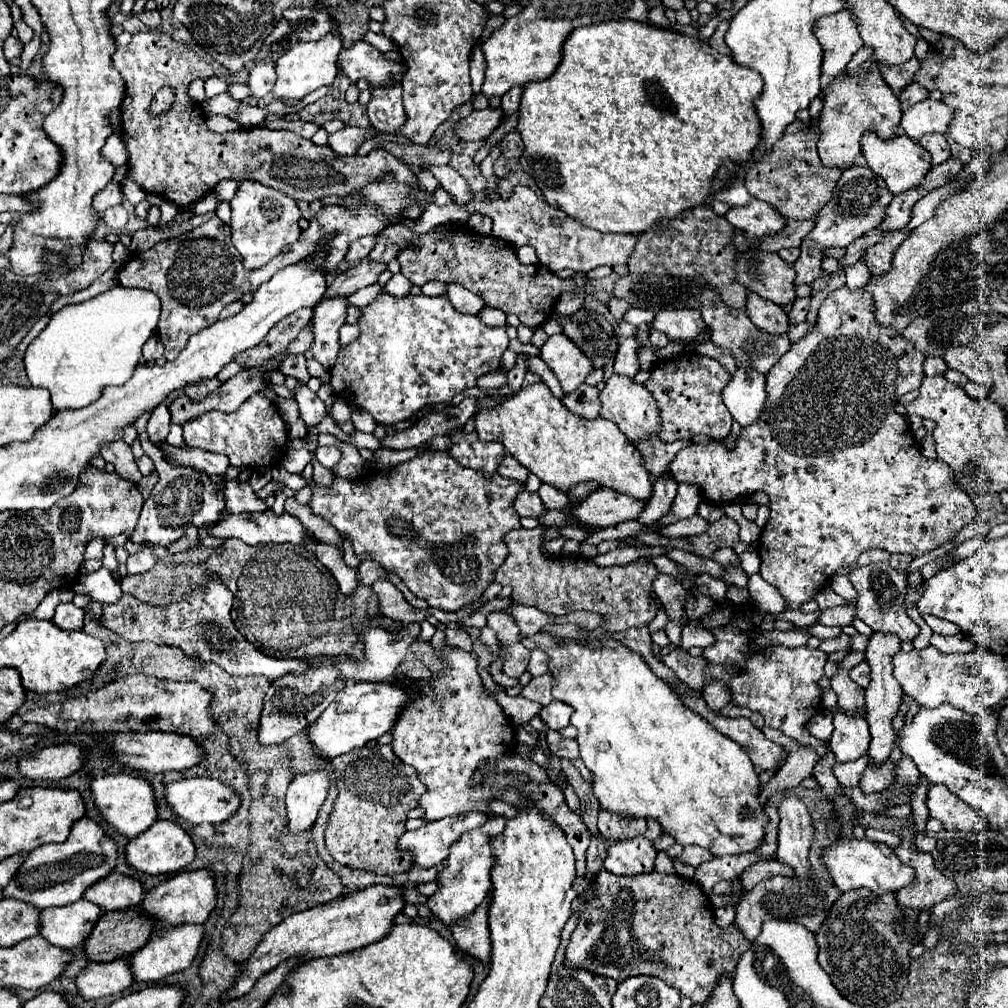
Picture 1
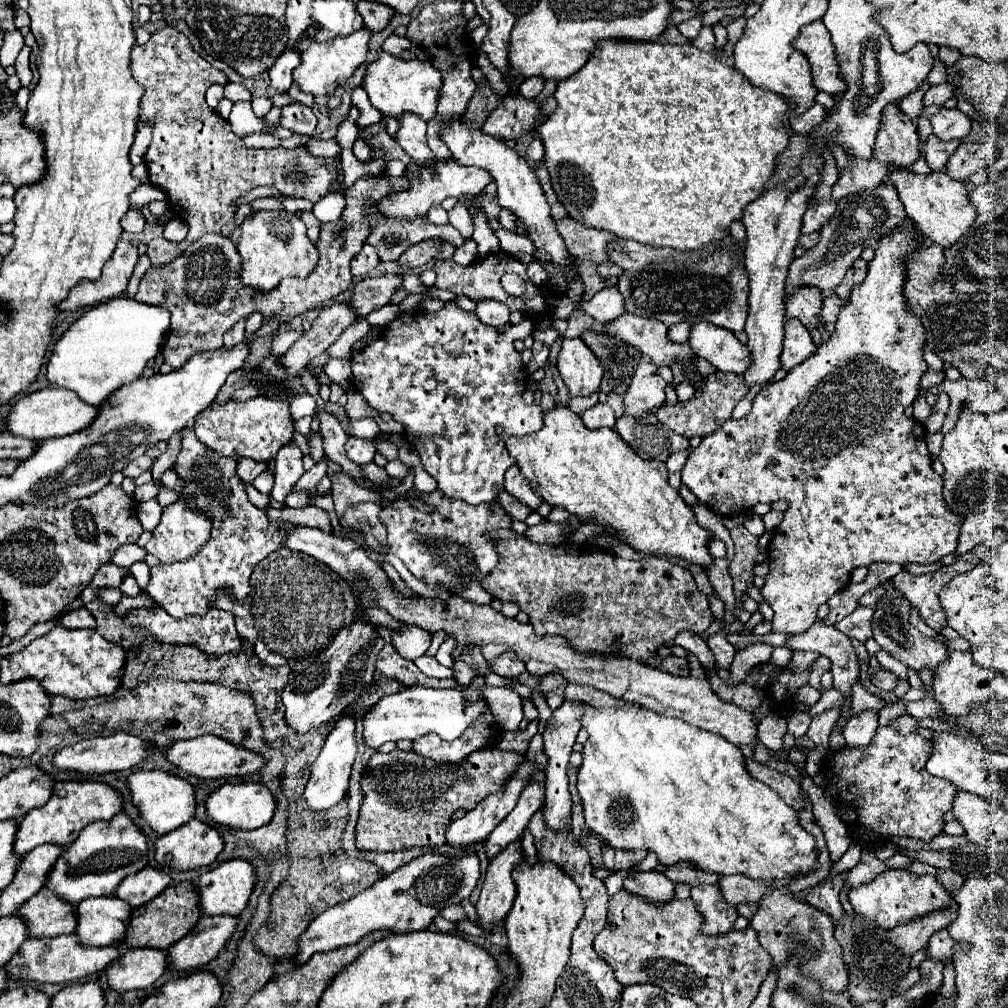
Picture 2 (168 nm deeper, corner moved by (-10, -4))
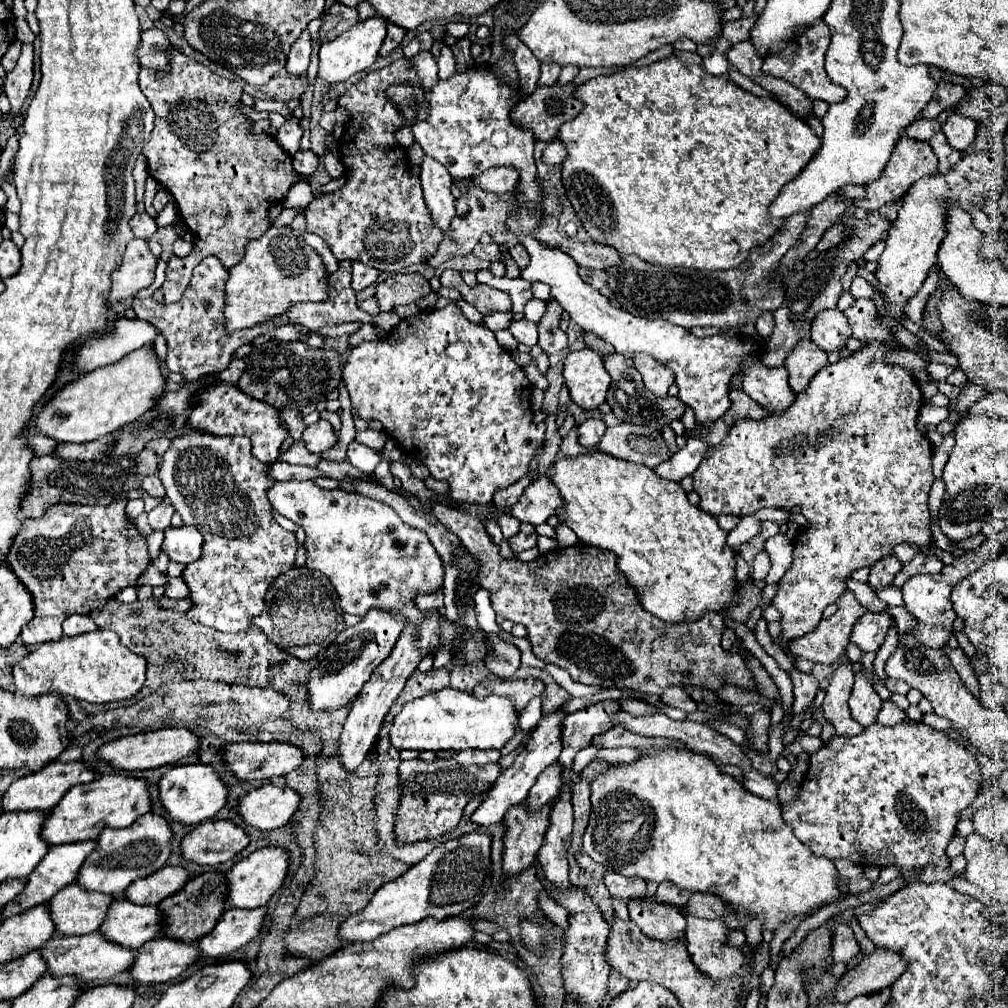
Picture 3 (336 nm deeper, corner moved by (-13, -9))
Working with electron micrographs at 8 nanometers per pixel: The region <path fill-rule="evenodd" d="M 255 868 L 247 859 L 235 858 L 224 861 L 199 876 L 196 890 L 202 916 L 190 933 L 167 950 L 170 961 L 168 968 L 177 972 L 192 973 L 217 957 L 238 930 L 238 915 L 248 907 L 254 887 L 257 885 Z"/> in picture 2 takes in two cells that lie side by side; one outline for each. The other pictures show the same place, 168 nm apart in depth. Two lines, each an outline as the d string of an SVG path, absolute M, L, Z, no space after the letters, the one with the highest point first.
M235 858L224 861L200 875L196 890L202 916L240 915L248 907L254 887L257 885L255 868L247 859Z
M201 916L183 939L170 947L168 968L192 973L213 961L238 930L239 916Z

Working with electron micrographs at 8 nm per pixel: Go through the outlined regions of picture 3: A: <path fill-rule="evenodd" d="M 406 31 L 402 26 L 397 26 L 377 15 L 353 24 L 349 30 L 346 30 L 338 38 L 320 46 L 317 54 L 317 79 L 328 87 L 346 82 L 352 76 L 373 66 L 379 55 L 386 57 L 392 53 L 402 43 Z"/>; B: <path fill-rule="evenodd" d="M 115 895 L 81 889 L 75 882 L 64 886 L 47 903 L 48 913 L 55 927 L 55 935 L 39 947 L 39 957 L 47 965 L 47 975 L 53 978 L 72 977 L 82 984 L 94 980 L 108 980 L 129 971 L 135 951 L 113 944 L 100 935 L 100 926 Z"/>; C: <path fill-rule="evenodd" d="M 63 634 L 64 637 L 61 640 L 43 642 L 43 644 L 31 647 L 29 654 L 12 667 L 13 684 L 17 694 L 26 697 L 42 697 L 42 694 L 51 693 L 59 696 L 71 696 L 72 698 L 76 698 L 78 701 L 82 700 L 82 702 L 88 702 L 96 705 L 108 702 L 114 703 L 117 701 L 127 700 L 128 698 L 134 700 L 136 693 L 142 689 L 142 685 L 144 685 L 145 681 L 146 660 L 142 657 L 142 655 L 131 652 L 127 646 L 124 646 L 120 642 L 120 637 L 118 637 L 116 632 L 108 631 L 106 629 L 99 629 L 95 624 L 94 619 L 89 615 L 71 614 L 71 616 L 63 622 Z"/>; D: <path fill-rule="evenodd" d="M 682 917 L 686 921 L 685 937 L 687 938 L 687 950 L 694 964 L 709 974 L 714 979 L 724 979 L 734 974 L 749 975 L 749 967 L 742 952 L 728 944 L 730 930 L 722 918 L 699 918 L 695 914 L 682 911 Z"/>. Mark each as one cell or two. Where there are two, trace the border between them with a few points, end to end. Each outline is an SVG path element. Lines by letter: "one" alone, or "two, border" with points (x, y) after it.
A: two, border (385, 20), (386, 32), (379, 47), (379, 54)
B: two, border (98, 931), (82, 935), (60, 936), (56, 934)
C: two, border (99, 629), (81, 633), (64, 637)
D: one

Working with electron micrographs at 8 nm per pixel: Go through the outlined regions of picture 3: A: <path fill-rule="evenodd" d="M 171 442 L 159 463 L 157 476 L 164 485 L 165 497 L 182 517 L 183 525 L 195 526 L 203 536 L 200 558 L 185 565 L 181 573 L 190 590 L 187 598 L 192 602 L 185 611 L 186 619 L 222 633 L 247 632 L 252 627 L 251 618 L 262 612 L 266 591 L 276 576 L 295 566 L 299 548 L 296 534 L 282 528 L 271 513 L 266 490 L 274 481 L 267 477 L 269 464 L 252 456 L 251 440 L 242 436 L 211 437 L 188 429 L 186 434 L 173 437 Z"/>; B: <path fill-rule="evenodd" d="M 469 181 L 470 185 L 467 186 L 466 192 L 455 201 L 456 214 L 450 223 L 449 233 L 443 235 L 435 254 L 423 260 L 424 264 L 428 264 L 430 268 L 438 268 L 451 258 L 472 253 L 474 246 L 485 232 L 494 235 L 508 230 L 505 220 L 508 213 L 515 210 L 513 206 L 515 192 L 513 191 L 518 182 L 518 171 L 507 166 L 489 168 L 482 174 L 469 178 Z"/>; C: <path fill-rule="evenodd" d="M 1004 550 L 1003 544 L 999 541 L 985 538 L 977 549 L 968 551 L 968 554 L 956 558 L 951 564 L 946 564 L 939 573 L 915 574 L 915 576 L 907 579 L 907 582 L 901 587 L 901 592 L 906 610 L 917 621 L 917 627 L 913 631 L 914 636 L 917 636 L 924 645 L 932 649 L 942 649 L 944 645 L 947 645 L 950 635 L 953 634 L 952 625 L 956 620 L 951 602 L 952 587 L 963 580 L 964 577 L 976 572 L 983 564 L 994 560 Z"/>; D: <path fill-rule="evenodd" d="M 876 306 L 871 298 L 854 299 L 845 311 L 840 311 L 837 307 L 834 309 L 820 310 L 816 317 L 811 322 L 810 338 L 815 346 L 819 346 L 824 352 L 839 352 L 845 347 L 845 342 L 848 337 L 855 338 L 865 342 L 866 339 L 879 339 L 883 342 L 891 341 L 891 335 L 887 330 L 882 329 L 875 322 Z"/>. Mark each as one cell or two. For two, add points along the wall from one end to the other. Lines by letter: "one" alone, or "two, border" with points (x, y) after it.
A: one
B: two, border (470, 184), (476, 185), (484, 192), (504, 193), (512, 191)
C: one
D: two, border (843, 311), (847, 324), (851, 336)

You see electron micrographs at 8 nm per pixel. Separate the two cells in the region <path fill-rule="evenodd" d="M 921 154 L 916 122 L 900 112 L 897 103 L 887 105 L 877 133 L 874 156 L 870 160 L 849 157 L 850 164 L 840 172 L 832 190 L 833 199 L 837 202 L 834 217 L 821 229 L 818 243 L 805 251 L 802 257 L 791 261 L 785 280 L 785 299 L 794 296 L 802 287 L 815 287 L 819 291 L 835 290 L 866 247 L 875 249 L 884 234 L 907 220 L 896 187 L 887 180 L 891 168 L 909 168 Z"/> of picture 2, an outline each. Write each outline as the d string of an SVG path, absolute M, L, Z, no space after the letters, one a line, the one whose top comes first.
M897 103L887 105L877 133L874 156L870 160L849 157L850 164L840 172L840 177L833 187L833 199L839 202L841 197L854 196L856 193L866 192L866 189L879 187L887 182L891 168L909 168L921 157L921 154L921 139L917 133L916 122L900 112Z
M888 182L854 196L841 197L834 217L821 229L818 243L805 251L802 257L791 261L785 280L784 298L794 296L802 287L815 287L819 291L835 290L848 269L852 268L853 262L862 256L862 251L866 247L875 249L884 234L903 224L907 218L896 187Z

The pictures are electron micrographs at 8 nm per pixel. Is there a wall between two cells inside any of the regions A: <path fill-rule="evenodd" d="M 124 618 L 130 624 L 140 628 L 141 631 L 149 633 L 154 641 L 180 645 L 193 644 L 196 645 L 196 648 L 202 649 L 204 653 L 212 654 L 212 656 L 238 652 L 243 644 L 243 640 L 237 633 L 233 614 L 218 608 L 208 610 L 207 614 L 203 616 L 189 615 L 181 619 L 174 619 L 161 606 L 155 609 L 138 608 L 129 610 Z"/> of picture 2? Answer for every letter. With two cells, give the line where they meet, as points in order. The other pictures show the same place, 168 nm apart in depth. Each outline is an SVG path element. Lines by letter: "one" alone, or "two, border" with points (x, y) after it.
A: one

